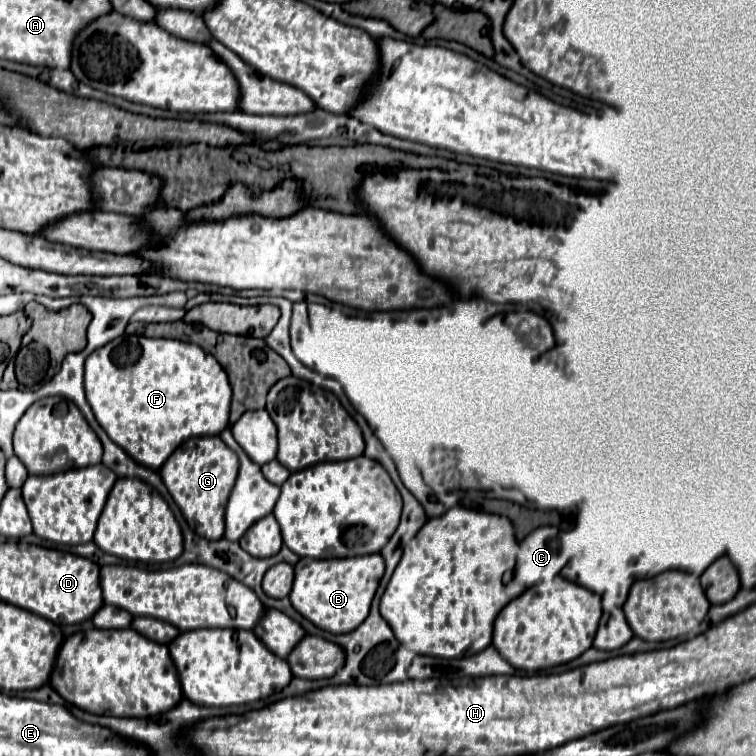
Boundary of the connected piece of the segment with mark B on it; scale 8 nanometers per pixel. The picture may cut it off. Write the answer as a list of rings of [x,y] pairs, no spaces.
[[[380,553],[331,559],[304,557],[296,563],[296,579],[290,593],[294,609],[310,619],[316,627],[330,633],[354,631],[370,611],[370,603],[384,575],[384,559]]]

